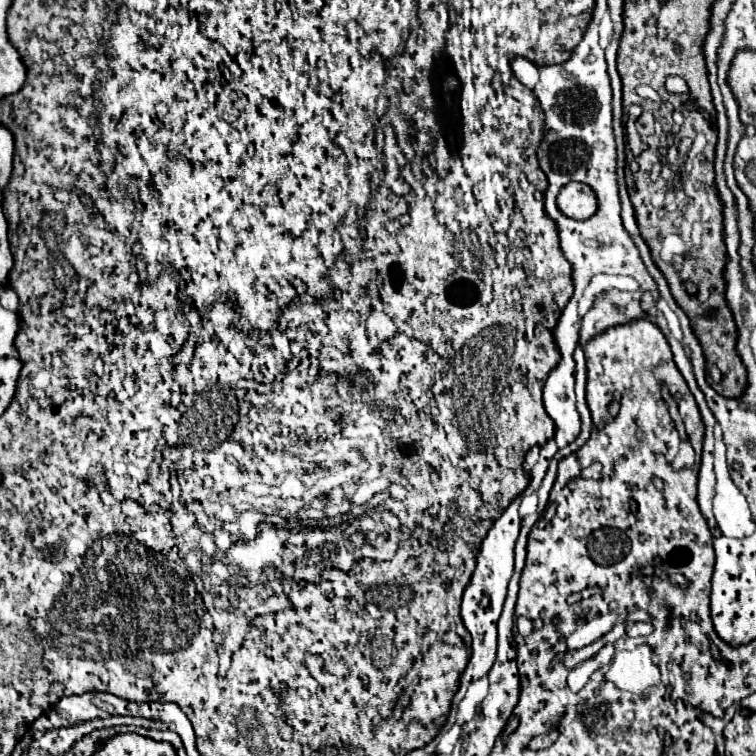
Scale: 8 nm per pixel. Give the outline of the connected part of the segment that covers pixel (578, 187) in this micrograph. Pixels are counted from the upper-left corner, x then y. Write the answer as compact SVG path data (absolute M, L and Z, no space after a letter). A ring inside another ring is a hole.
M570 182L558 194L558 208L568 218L588 220L598 210L598 198L590 186L582 182Z

